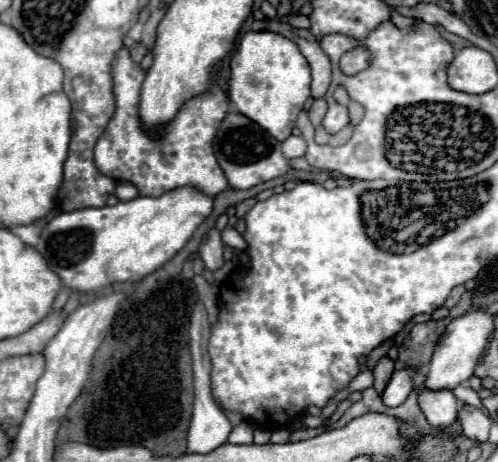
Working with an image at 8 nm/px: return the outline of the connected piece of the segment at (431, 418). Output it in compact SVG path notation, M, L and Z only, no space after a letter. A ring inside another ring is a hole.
M421 385L417 387L417 403L433 429L447 429L457 419L459 401L451 389L433 391Z

